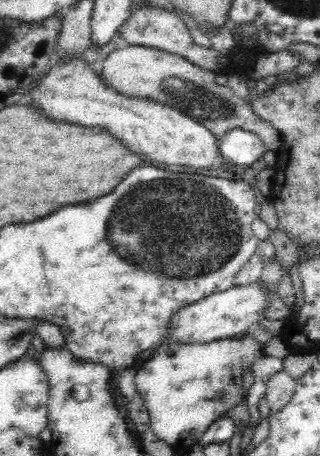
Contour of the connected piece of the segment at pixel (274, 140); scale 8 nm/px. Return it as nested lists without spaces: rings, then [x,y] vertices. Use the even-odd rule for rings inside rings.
[[[133,46],[118,48],[103,59],[99,78],[116,93],[126,97],[145,97],[162,105],[169,105],[208,128],[216,141],[232,129],[254,132],[265,142],[268,150],[278,152],[282,145],[280,132],[266,124],[250,107],[247,100],[237,97],[228,86],[214,80],[215,72],[202,69],[180,55],[151,47]]]

